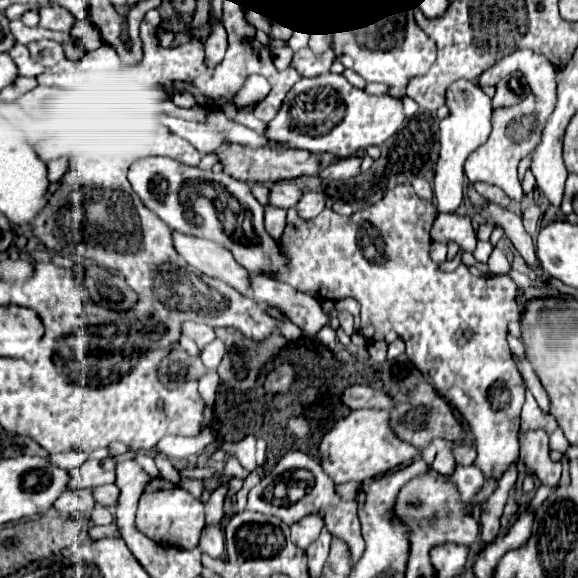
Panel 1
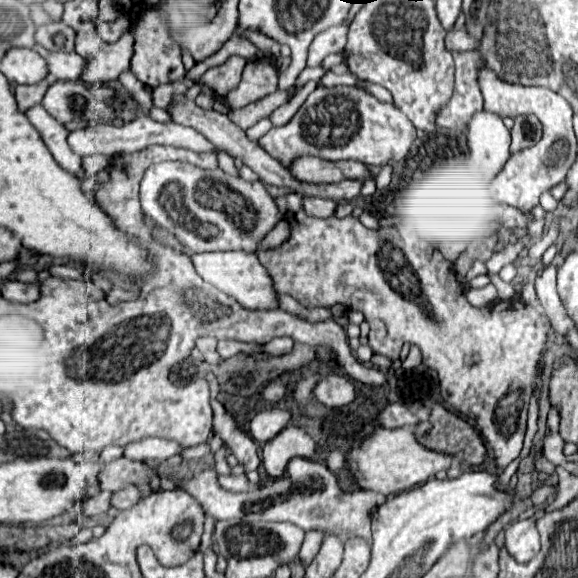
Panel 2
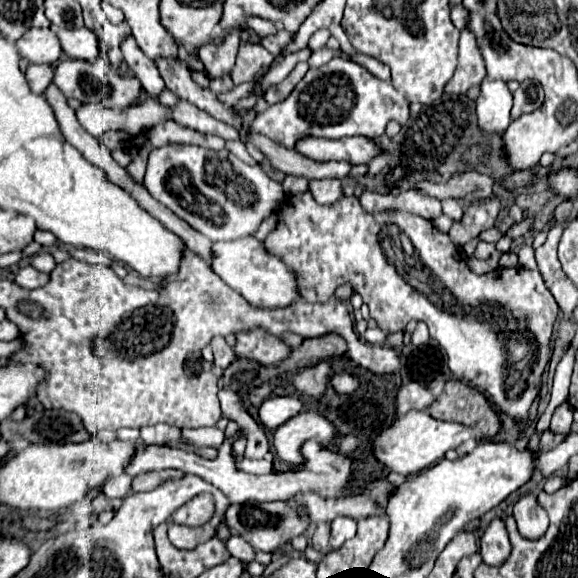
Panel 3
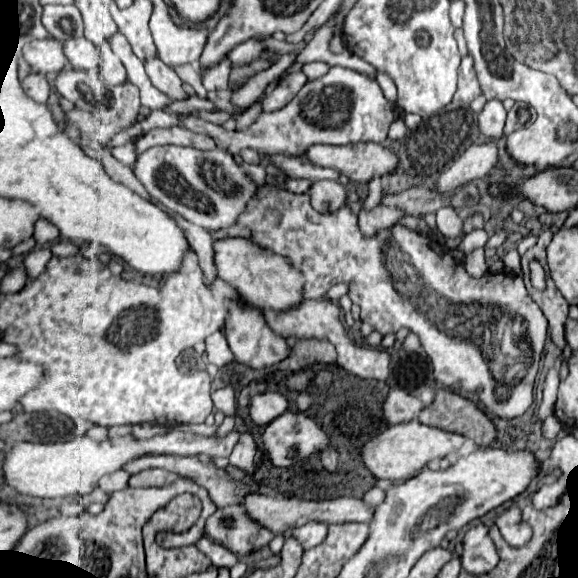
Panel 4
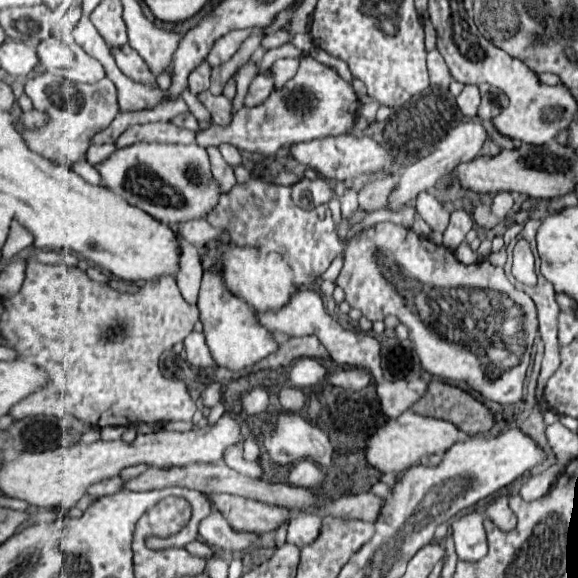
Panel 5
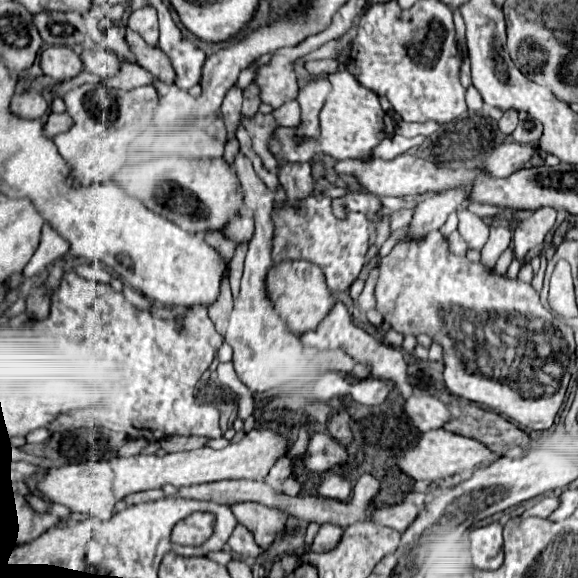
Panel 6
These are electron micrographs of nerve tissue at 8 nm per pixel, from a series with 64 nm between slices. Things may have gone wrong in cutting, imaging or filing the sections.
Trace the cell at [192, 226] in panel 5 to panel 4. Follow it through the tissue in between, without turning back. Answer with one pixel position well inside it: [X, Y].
[234, 231]

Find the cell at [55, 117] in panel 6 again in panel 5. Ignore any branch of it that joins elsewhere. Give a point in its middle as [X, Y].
[31, 119]

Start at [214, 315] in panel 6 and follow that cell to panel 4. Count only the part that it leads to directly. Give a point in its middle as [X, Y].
[199, 239]

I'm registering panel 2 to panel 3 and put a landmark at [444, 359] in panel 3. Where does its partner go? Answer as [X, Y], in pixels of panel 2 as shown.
[438, 384]

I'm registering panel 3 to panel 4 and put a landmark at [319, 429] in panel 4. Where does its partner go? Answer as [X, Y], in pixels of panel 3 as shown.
[340, 426]

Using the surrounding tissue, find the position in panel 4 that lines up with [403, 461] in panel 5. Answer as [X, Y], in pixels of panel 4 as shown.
[411, 468]

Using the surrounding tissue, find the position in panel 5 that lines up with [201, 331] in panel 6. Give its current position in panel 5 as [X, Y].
[169, 305]

